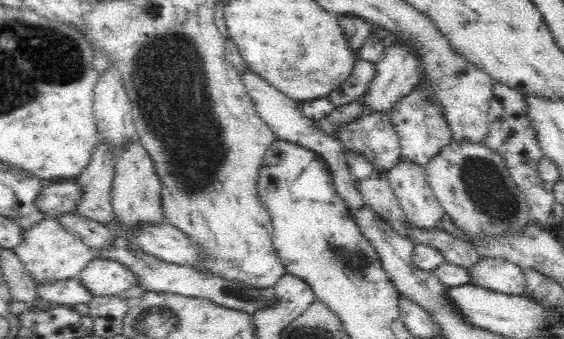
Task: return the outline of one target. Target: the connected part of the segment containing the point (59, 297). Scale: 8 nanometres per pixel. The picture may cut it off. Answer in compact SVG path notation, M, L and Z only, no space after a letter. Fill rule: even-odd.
M76 277L67 280L43 280L43 282L37 282L36 286L39 297L66 307L86 304L92 297L91 293L81 285Z

